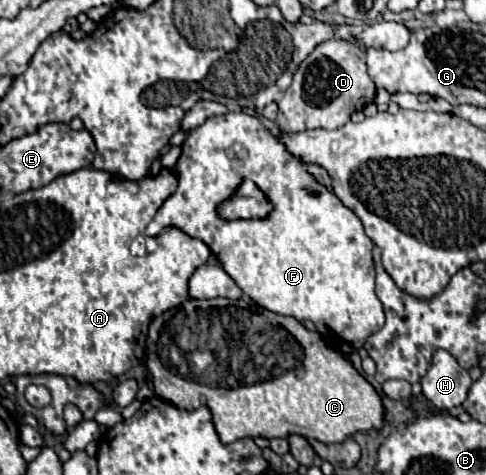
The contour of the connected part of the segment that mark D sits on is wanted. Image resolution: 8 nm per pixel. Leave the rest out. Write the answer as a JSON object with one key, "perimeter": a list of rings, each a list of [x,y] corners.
{"perimeter":[[[345,40],[321,42],[293,74],[293,84],[279,100],[277,124],[285,132],[301,132],[309,128],[335,130],[351,120],[351,114],[363,110],[375,100],[375,84],[367,74],[365,52],[357,44]]]}

